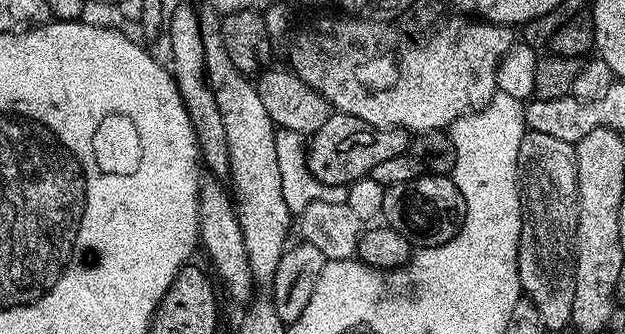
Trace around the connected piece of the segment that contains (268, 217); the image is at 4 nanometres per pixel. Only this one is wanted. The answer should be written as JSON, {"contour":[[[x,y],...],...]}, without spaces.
{"contour":[[[213,45],[213,49],[211,46],[204,50],[204,64],[216,102],[224,116],[230,189],[234,194],[236,218],[240,221],[242,239],[246,243],[246,259],[250,263],[253,282],[257,286],[268,287],[289,244],[288,228],[294,225],[294,213],[288,210],[288,201],[284,198],[287,197],[286,191],[282,187],[282,175],[278,167],[278,129],[272,124],[255,84],[240,73],[238,67],[234,67],[234,59],[230,59],[224,45]]]}

